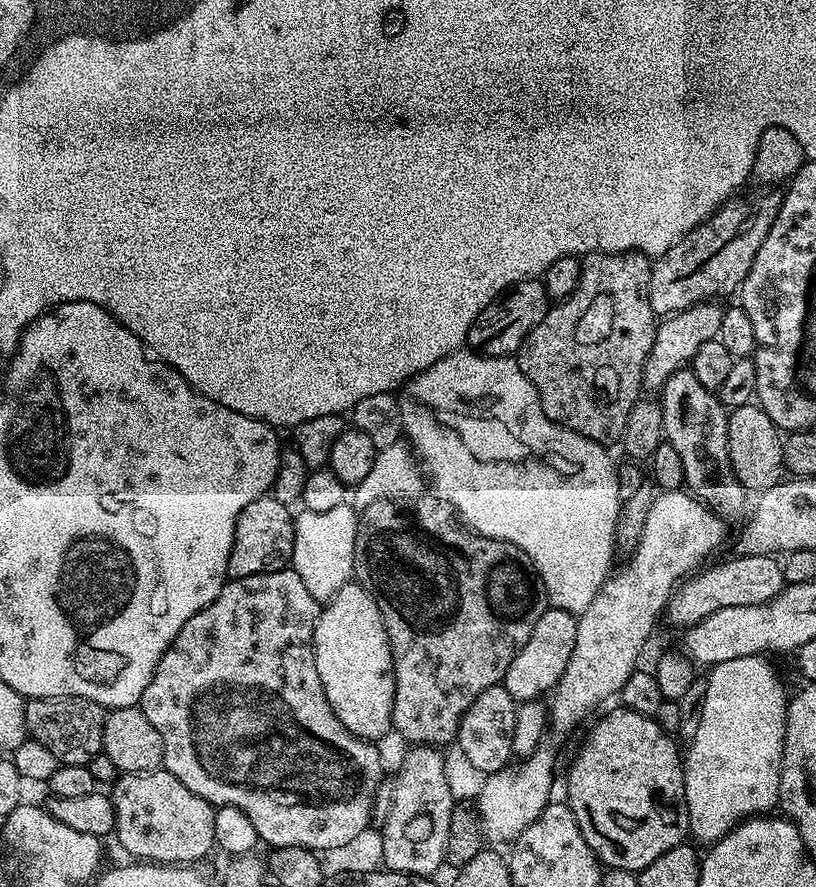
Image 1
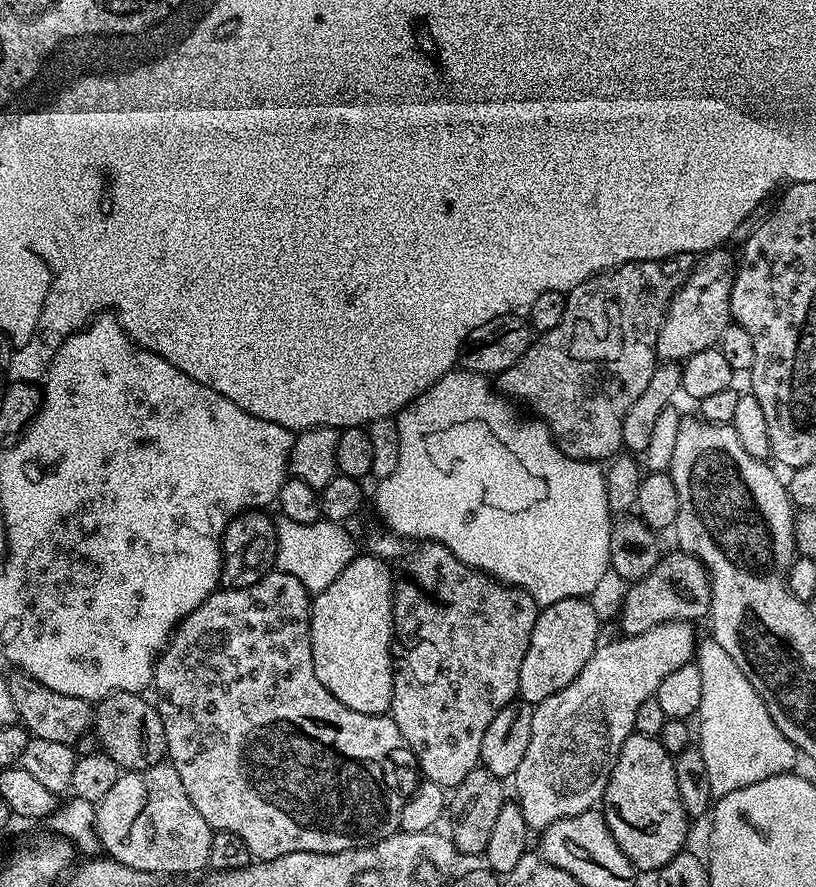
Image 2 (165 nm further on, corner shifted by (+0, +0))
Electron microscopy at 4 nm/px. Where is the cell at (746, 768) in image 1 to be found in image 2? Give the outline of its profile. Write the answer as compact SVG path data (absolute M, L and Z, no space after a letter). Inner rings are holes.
M711 638L701 639L694 662L702 674L702 702L698 713L698 747L702 762L706 762L706 778L710 778L713 797L719 798L742 786L754 786L766 778L774 778L797 766L795 746L774 726L764 699L750 686L750 678L738 670L734 658Z

